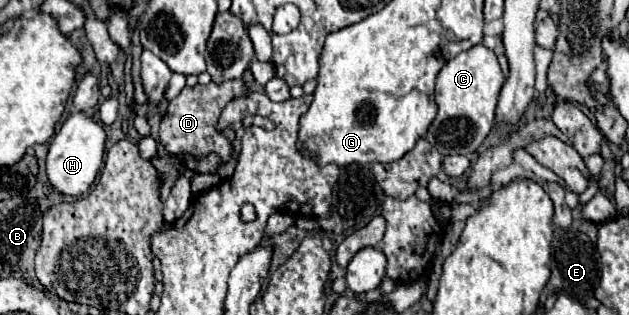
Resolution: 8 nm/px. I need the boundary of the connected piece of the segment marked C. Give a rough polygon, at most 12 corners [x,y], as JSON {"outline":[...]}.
{"outline":[[485,45],[437,75],[425,139],[475,153],[495,123],[505,75]]}

